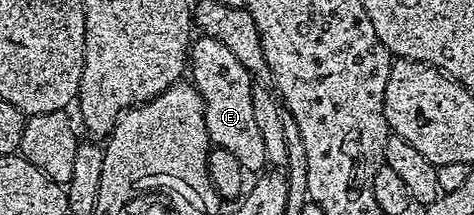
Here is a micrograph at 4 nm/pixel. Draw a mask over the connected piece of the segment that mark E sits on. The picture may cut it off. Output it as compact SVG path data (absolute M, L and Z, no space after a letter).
M203 36L197 37L190 47L190 82L204 101L206 132L210 132L213 147L230 152L230 156L238 160L238 164L245 172L260 169L263 171L268 166L268 161L266 160L266 144L262 144L258 123L254 121L254 100L252 99L254 79L246 68L242 68L240 61L234 57L234 52L230 52L230 48L226 48L226 44L218 40Z

